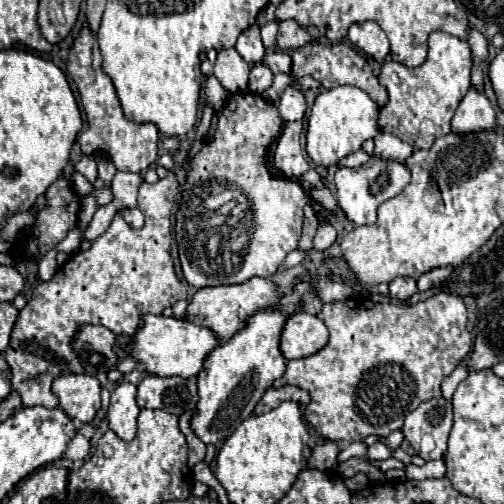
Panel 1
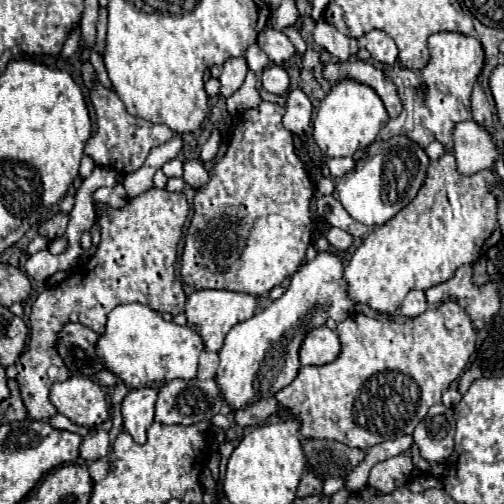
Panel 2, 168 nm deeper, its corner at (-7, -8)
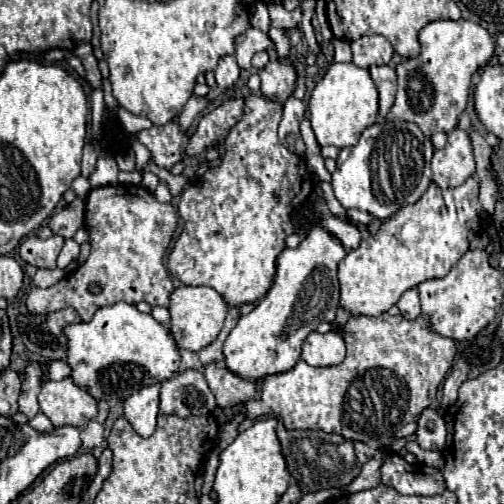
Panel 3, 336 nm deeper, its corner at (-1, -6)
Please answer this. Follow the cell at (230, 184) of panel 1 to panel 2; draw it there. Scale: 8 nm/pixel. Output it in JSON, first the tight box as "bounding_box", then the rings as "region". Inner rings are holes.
{"bounding_box":[180,102,312,296],"region":[[[262,102],[258,108],[246,110],[238,122],[238,132],[234,136],[234,142],[228,146],[226,154],[214,164],[214,168],[210,170],[210,182],[202,188],[198,188],[198,194],[194,196],[194,216],[190,220],[188,232],[186,232],[186,246],[184,246],[184,254],[182,254],[182,268],[180,268],[180,276],[182,282],[196,288],[196,290],[204,290],[204,288],[216,288],[216,290],[232,290],[232,292],[246,292],[246,294],[254,294],[254,296],[262,296],[266,292],[270,292],[274,286],[282,284],[288,276],[292,276],[296,272],[296,268],[300,266],[300,262],[304,260],[306,248],[310,244],[310,232],[312,232],[312,220],[310,220],[310,198],[312,198],[312,182],[304,170],[302,160],[296,154],[294,148],[294,134],[288,132],[282,126],[282,116],[284,116],[284,108],[272,102]]]}

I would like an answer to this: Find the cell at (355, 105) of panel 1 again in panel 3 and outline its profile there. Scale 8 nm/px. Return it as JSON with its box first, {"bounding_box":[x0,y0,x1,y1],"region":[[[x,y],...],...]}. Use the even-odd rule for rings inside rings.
{"bounding_box":[308,62,378,146],"region":[[[332,62],[324,78],[314,86],[310,94],[308,112],[314,136],[320,146],[354,146],[362,130],[378,120],[378,90],[370,78],[370,72],[366,68],[354,66],[352,62]]]}

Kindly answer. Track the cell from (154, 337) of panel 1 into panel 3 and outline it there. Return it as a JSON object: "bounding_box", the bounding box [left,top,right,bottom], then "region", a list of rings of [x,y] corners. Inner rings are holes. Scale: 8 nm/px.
{"bounding_box":[64,302,180,400],"region":[[[126,302],[100,308],[90,322],[70,324],[64,328],[64,334],[68,338],[66,364],[72,370],[70,378],[94,400],[126,400],[142,386],[172,378],[180,366],[178,346],[170,330]]]}

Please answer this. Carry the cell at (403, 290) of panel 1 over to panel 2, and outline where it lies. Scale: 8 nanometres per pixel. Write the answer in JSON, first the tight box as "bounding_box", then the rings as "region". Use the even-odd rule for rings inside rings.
{"bounding_box":[400,290,428,318],"region":[[[410,290],[404,298],[404,302],[400,304],[400,312],[408,318],[416,318],[420,314],[424,314],[428,308],[428,302],[426,302],[426,296],[422,290]]]}

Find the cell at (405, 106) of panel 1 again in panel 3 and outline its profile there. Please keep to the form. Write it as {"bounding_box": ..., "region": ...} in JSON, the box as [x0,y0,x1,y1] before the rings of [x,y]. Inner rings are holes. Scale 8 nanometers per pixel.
{"bounding_box":[386,18,496,136],"region":[[[460,18],[460,20],[428,22],[420,30],[420,44],[422,44],[420,56],[408,58],[408,60],[400,62],[398,68],[396,68],[396,72],[398,72],[398,92],[396,92],[396,102],[394,102],[392,110],[388,112],[386,120],[410,120],[410,122],[418,124],[420,130],[426,136],[432,136],[434,132],[450,132],[456,126],[458,114],[466,108],[472,74],[482,66],[484,60],[490,60],[494,56],[496,42],[488,34],[488,30],[484,30],[480,24]]]}

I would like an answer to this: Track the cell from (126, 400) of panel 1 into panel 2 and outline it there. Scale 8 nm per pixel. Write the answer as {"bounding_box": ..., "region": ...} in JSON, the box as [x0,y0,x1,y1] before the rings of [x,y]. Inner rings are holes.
{"bounding_box":[122,388,158,444],"region":[[[138,388],[130,390],[122,402],[124,430],[134,438],[136,444],[146,442],[146,430],[154,422],[156,396],[158,390],[154,388]]]}

